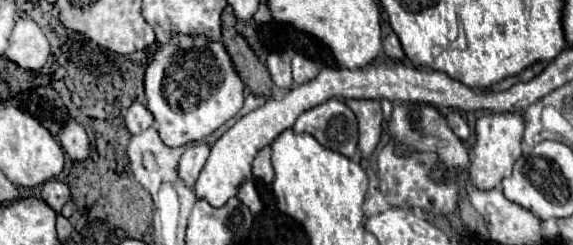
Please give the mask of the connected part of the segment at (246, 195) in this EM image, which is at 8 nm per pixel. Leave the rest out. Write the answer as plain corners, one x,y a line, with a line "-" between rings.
253,181
243,183
243,185
239,187
237,197
241,199
241,203
243,203
243,205
247,205
247,207
249,207
249,211
251,211
251,213
259,213
259,211
261,211
261,199
259,199
259,195
257,195
257,191
255,191

